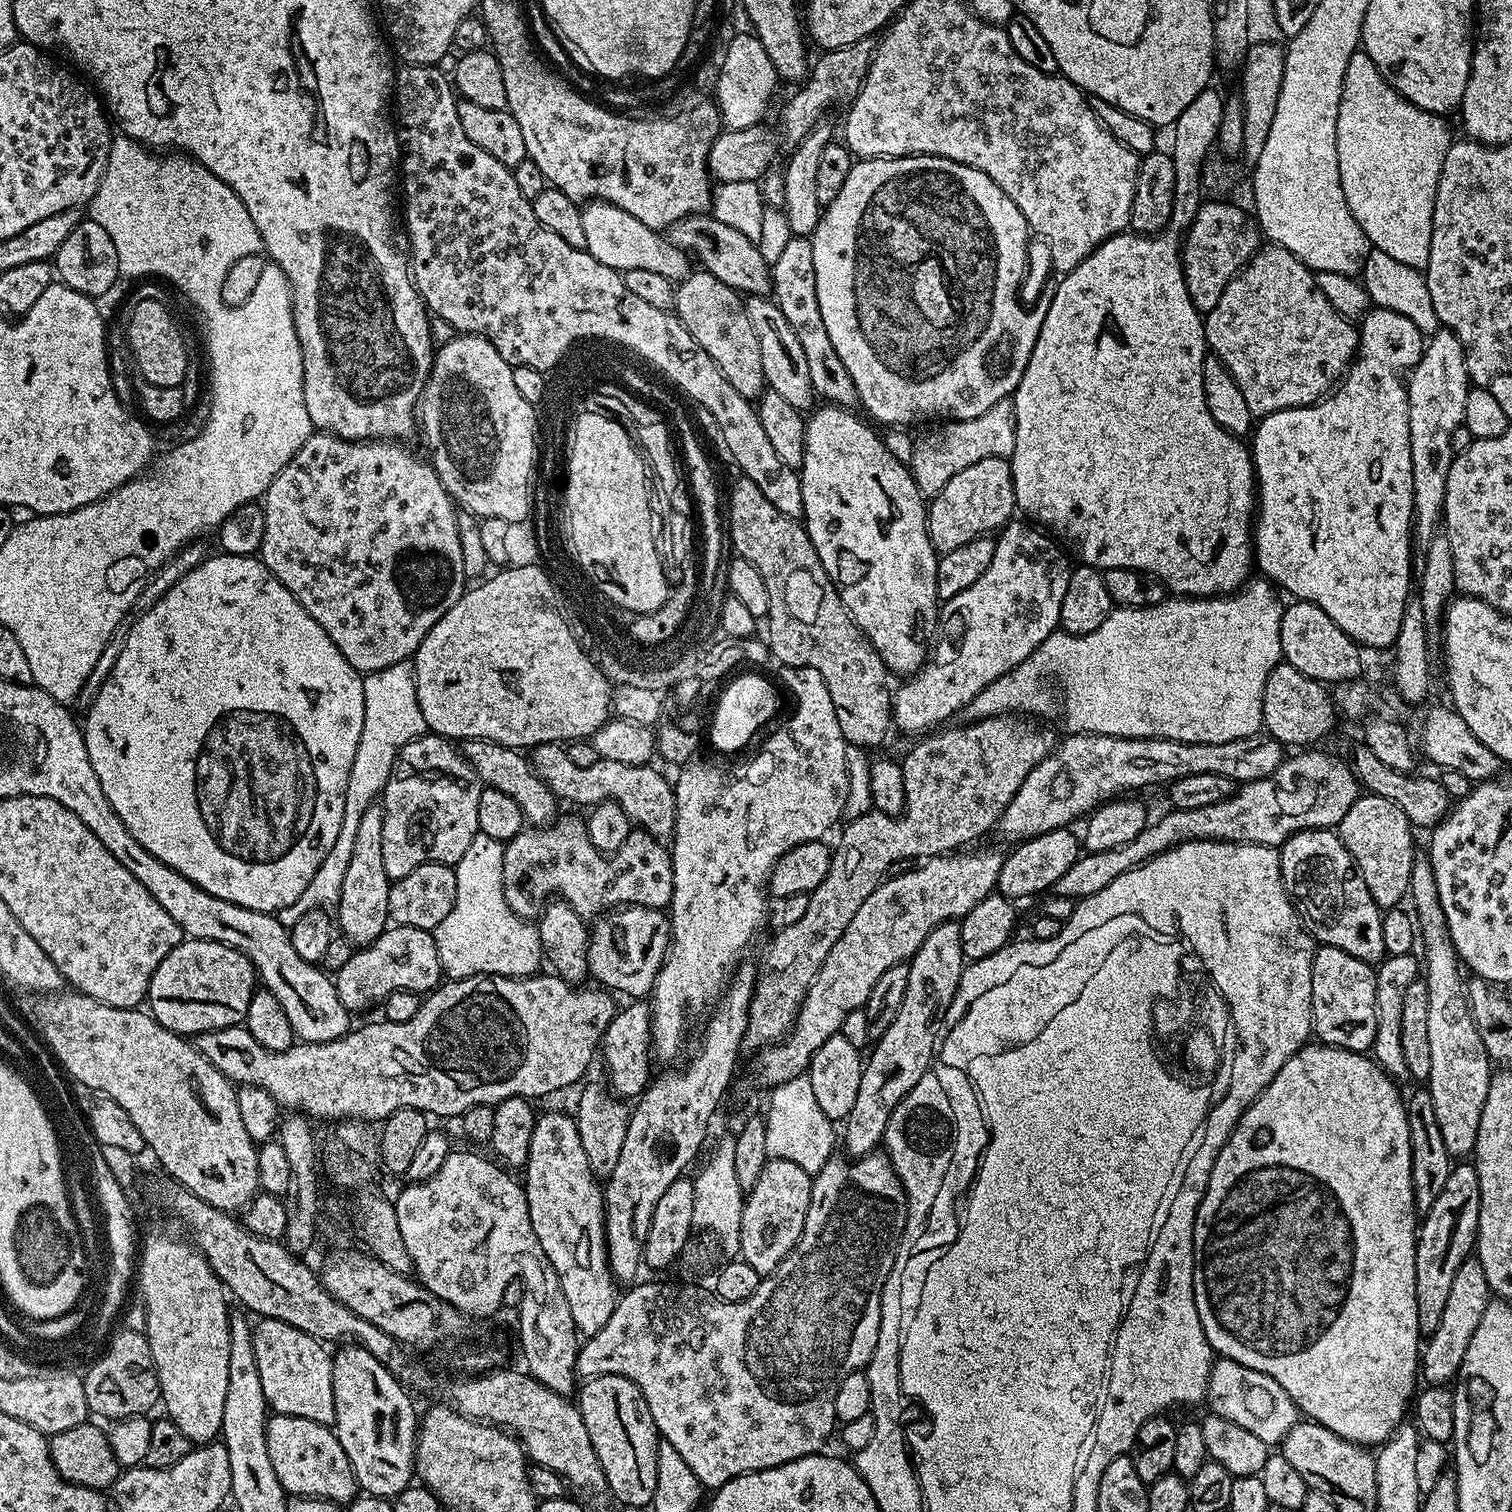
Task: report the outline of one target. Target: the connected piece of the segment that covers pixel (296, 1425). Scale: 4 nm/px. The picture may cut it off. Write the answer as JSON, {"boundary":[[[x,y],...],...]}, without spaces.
{"boundary":[[[272,1414],[266,1426],[266,1450],[270,1450],[270,1462],[278,1482],[282,1482],[289,1497],[317,1496],[335,1504],[349,1505],[358,1495],[356,1475],[338,1442],[335,1431],[327,1424],[319,1424],[310,1418]]]}

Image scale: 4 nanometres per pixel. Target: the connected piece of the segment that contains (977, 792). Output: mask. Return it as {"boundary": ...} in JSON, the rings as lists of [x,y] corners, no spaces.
{"boundary":[[[1007,714],[961,723],[958,728],[945,727],[917,739],[920,741],[902,759],[905,806],[900,815],[887,816],[871,810],[860,817],[849,819],[840,841],[832,848],[832,861],[826,878],[822,878],[820,885],[810,893],[806,914],[793,925],[781,927],[780,933],[769,942],[764,952],[764,961],[758,964],[756,985],[748,1011],[748,1029],[744,1035],[745,1049],[764,1050],[783,1041],[788,1035],[806,998],[806,990],[810,990],[810,982],[814,982],[818,970],[822,970],[822,962],[826,962],[826,954],[830,954],[834,942],[842,938],[846,926],[850,926],[854,914],[858,914],[858,906],[862,906],[862,902],[874,894],[874,890],[893,871],[891,868],[899,860],[919,861],[921,858],[955,853],[971,845],[968,844],[971,840],[986,835],[991,828],[995,829],[999,825],[1000,815],[1008,809],[1014,794],[1018,794],[1018,786],[1026,782],[1026,774],[1030,774],[1038,762],[1045,760],[1058,743],[1058,736],[1040,724],[1016,714]]]}

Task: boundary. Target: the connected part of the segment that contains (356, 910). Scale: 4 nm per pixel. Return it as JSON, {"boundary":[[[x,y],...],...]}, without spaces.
{"boundary":[[[377,802],[364,811],[358,821],[358,831],[354,833],[354,850],[350,854],[350,863],[346,866],[346,878],[342,881],[339,903],[334,908],[334,920],[339,935],[344,936],[354,946],[372,944],[389,927],[388,899],[390,881],[386,874],[386,862],[382,858],[382,822],[384,821],[383,803]]]}

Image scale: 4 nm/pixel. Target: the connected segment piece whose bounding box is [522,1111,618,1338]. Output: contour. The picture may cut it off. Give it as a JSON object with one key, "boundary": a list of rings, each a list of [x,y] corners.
{"boundary":[[[541,1111],[537,1115],[522,1187],[530,1210],[532,1236],[540,1243],[539,1251],[546,1254],[550,1266],[554,1266],[558,1282],[562,1282],[562,1294],[570,1302],[577,1333],[584,1338],[598,1334],[614,1314],[618,1284],[608,1265],[602,1184],[590,1170],[590,1162],[586,1162],[582,1138],[578,1138],[575,1119],[569,1113]]]}

